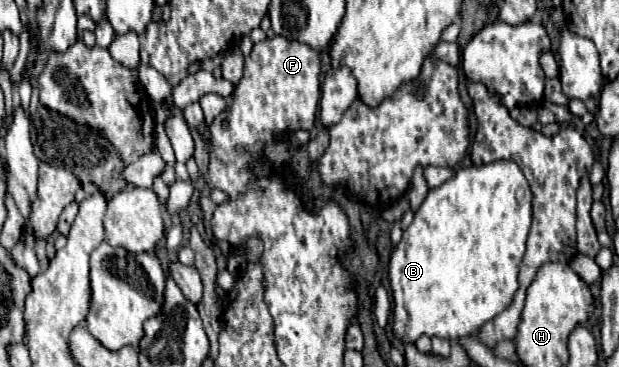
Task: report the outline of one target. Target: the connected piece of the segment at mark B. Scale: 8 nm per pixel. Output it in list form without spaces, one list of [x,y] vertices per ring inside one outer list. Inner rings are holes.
[[[511,160],[469,166],[429,190],[413,222],[389,256],[389,286],[393,292],[393,334],[403,344],[415,344],[423,334],[455,340],[475,334],[485,322],[501,314],[513,300],[519,282],[519,262],[531,226],[531,190],[521,168]]]

